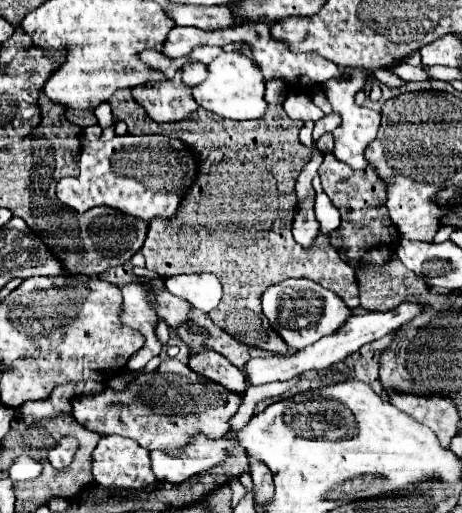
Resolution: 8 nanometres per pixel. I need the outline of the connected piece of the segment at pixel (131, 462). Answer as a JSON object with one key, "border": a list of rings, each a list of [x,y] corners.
{"border":[[[104,435],[100,445],[94,449],[94,465],[92,465],[94,485],[102,489],[144,489],[146,485],[156,483],[156,477],[150,469],[150,457],[144,447],[140,447],[134,439],[122,435]]]}

